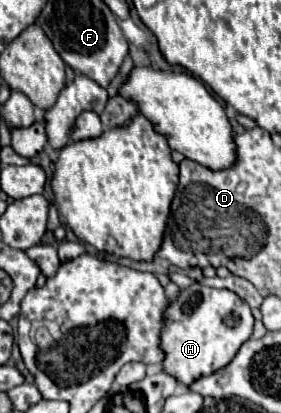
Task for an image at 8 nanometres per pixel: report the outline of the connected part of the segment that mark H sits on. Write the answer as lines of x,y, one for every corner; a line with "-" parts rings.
194,282
188,288
182,288
180,294
168,302
164,310
164,326
160,334
160,348
164,352
162,370
184,386
226,368
232,362
232,356
240,346
252,336
254,318
234,292
210,288
202,282

